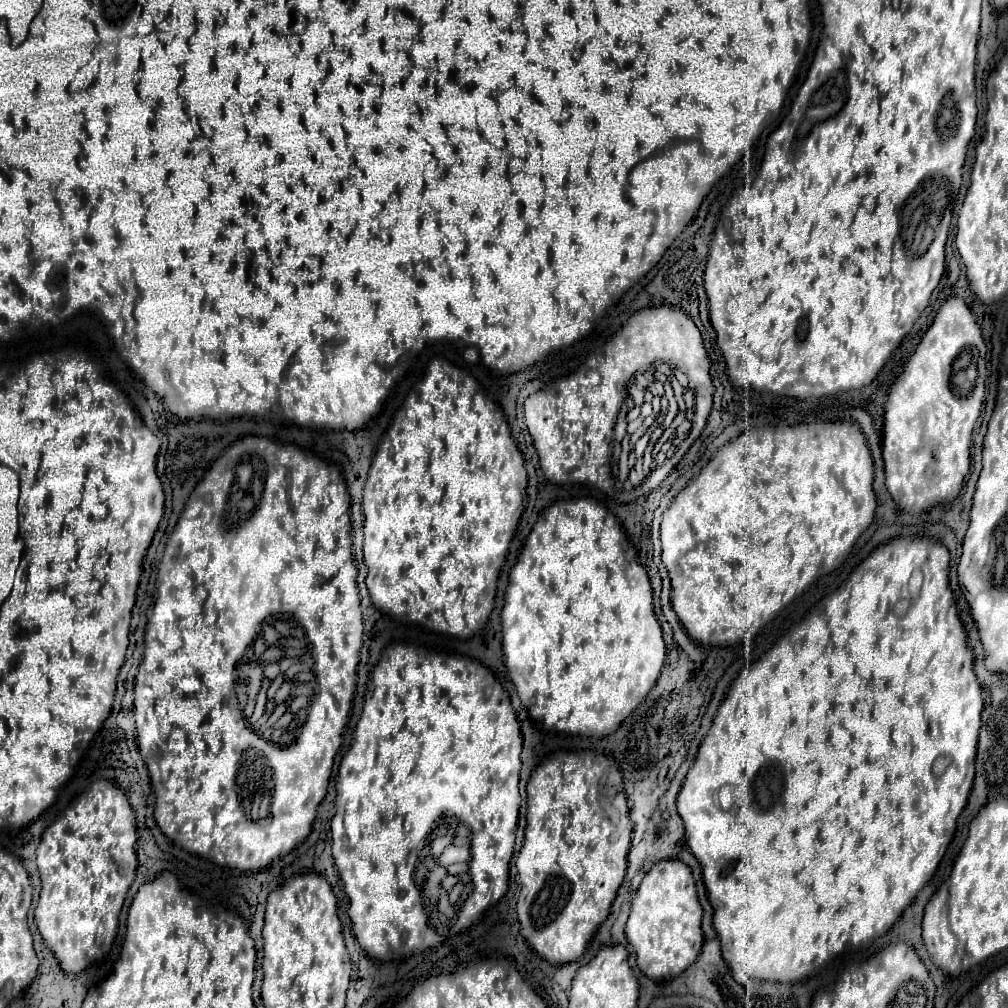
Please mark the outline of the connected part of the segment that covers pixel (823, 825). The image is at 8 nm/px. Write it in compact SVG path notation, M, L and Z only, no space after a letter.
M892 537L890 541L878 545L858 567L854 567L854 571L850 573L850 577L844 581L834 593L818 602L804 617L796 624L788 635L780 637L758 661L744 667L739 675L732 681L732 685L726 691L724 701L720 703L714 719L712 719L712 727L708 729L706 737L702 739L694 765L690 767L684 785L676 797L676 811L680 815L680 819L684 821L684 829L686 829L686 841L690 851L694 853L694 857L700 861L702 871L706 871L706 887L708 887L708 899L714 907L714 929L718 933L718 939L722 943L722 957L724 961L730 965L734 977L744 983L746 979L758 979L758 981L802 981L808 975L812 975L816 969L824 967L832 955L839 955L847 950L846 945L853 945L853 948L859 949L862 946L870 945L874 939L878 939L880 935L884 935L892 923L900 917L900 913L904 911L904 907L916 897L916 893L930 881L930 877L934 875L940 859L946 853L946 847L954 835L956 829L956 819L962 813L966 799L970 795L972 789L972 781L974 781L974 759L977 755L978 745L978 729L980 729L980 715L982 715L982 687L978 683L978 677L974 673L974 653L968 647L966 641L966 631L964 625L960 623L958 617L958 607L954 601L954 595L948 587L948 549L942 543L936 543L930 537Z

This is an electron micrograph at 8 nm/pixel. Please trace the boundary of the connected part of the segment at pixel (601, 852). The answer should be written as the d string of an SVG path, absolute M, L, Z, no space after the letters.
M562 751L542 759L528 779L526 793L526 839L516 859L516 869L522 883L516 907L520 931L542 959L550 961L552 965L564 965L582 957L590 937L608 917L612 899L626 875L626 855L632 839L626 791L620 767L612 757L604 753L594 757L592 751Z

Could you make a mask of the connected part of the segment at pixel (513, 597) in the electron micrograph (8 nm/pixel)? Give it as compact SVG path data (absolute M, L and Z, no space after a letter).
M568 499L568 501L556 501L550 507L546 507L530 531L516 565L510 569L508 587L504 593L504 609L500 613L502 621L502 651L504 651L504 663L508 667L508 673L518 689L518 697L522 705L530 711L530 715L544 723L548 729L572 733L572 735L608 735L620 727L620 723L638 707L638 703L646 697L646 693L654 687L660 669L664 665L664 641L662 641L662 629L656 619L654 607L652 607L652 587L650 579L644 571L644 567L638 563L638 555L624 531L620 529L616 517L602 505L590 499Z

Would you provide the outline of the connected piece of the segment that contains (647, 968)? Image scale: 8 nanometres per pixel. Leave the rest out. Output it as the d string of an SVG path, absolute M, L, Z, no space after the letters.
M676 859L654 863L632 899L626 937L636 951L638 967L652 979L674 979L698 957L702 935L704 909L696 895L696 885L688 865Z

